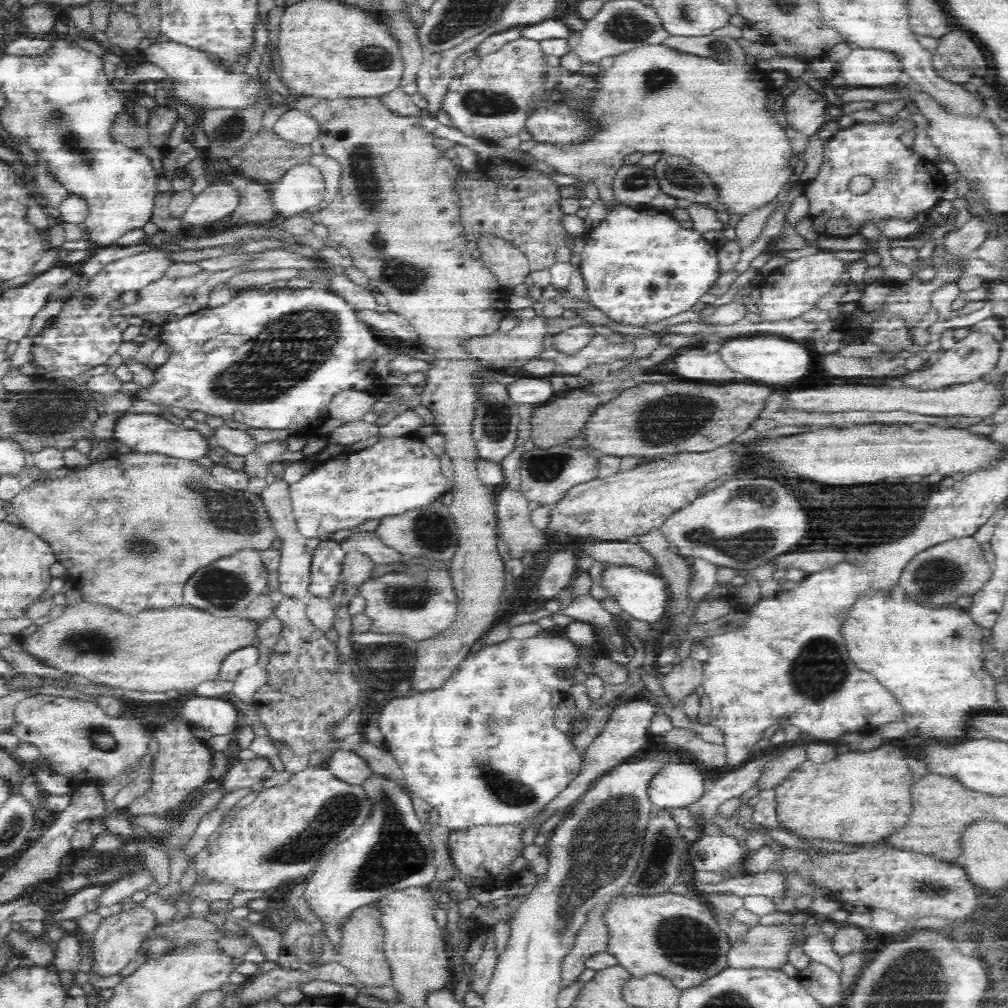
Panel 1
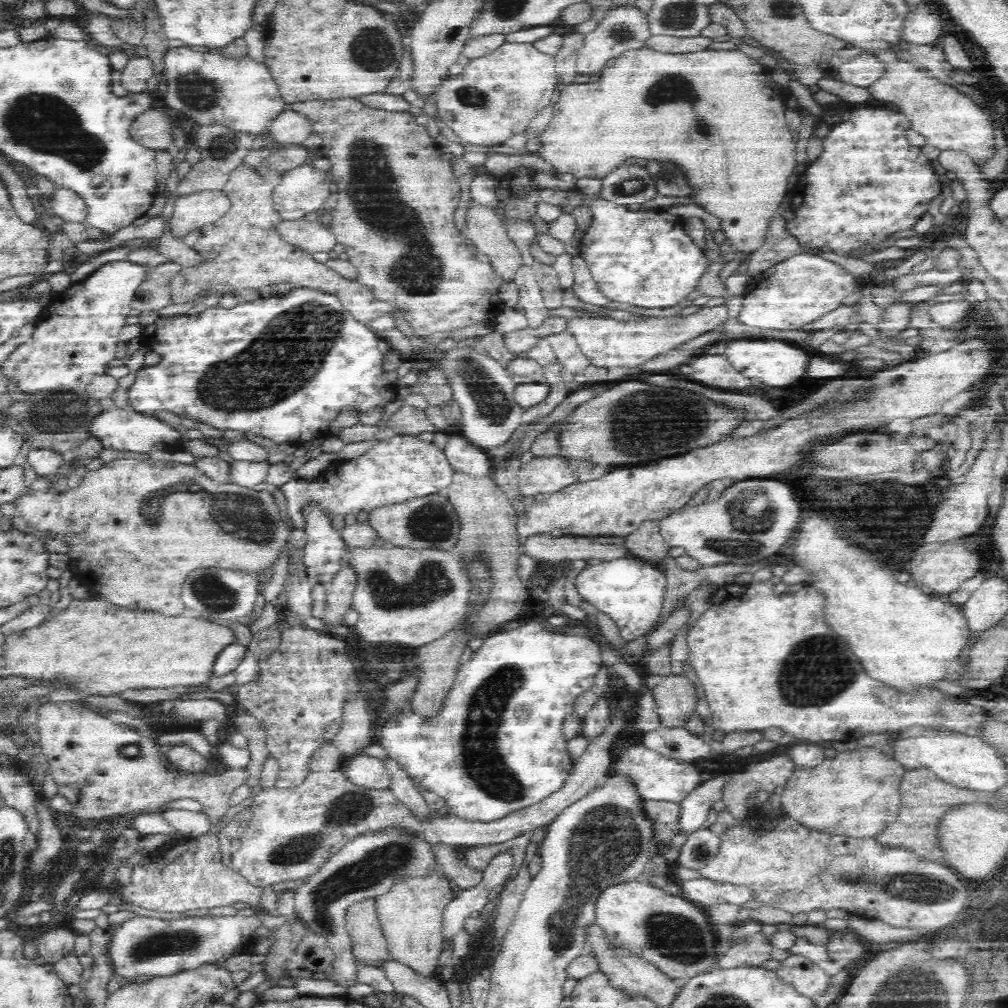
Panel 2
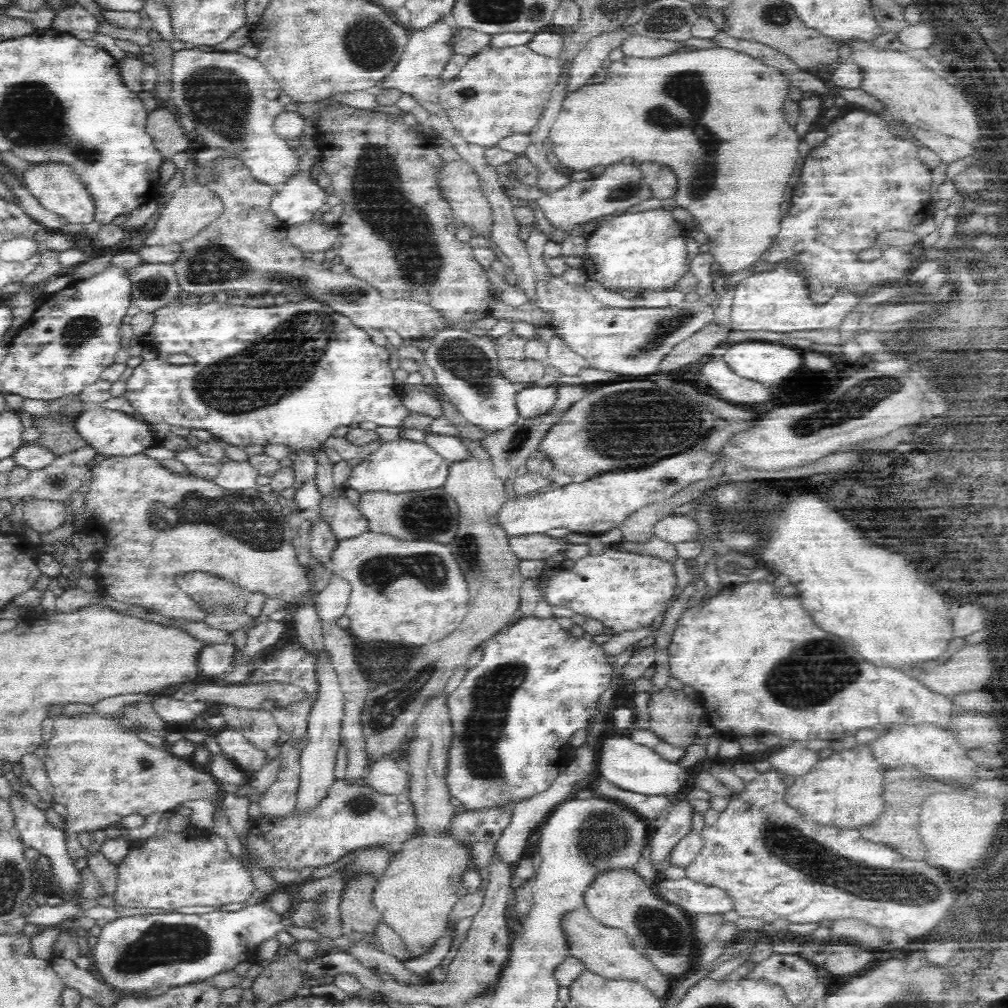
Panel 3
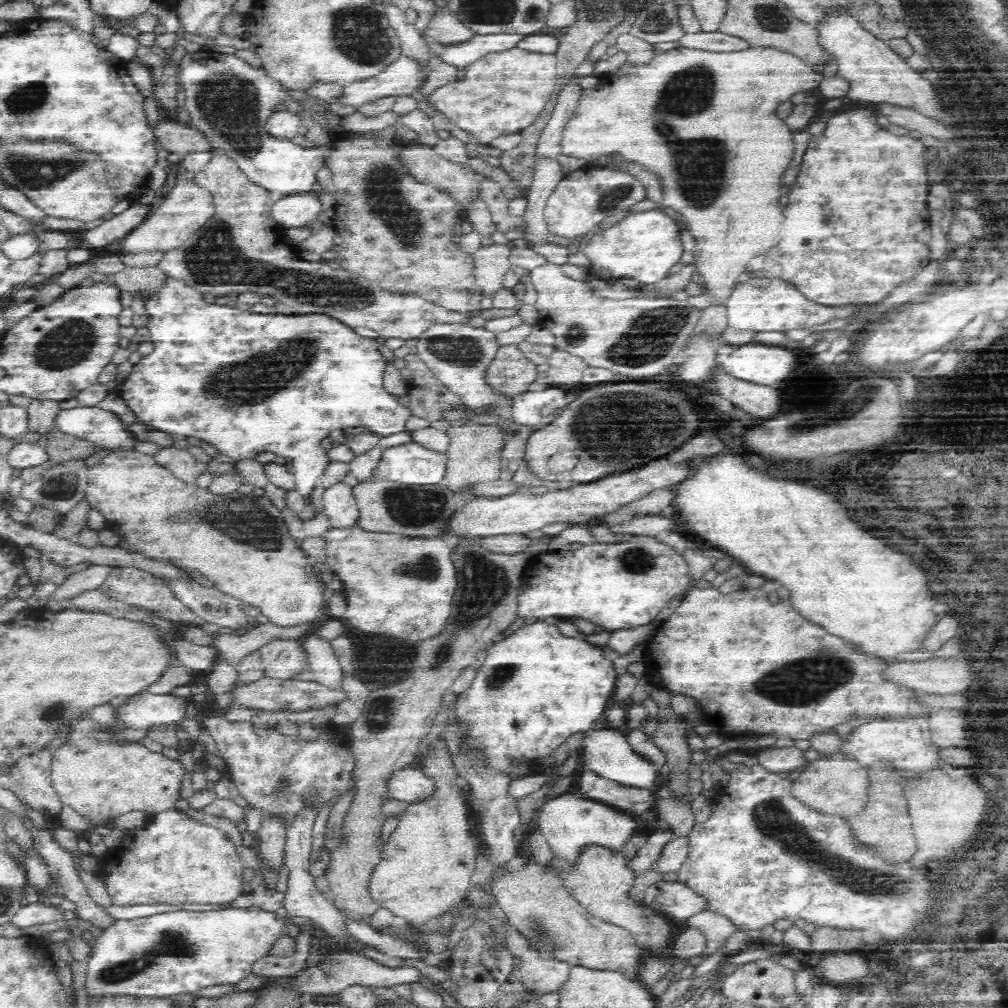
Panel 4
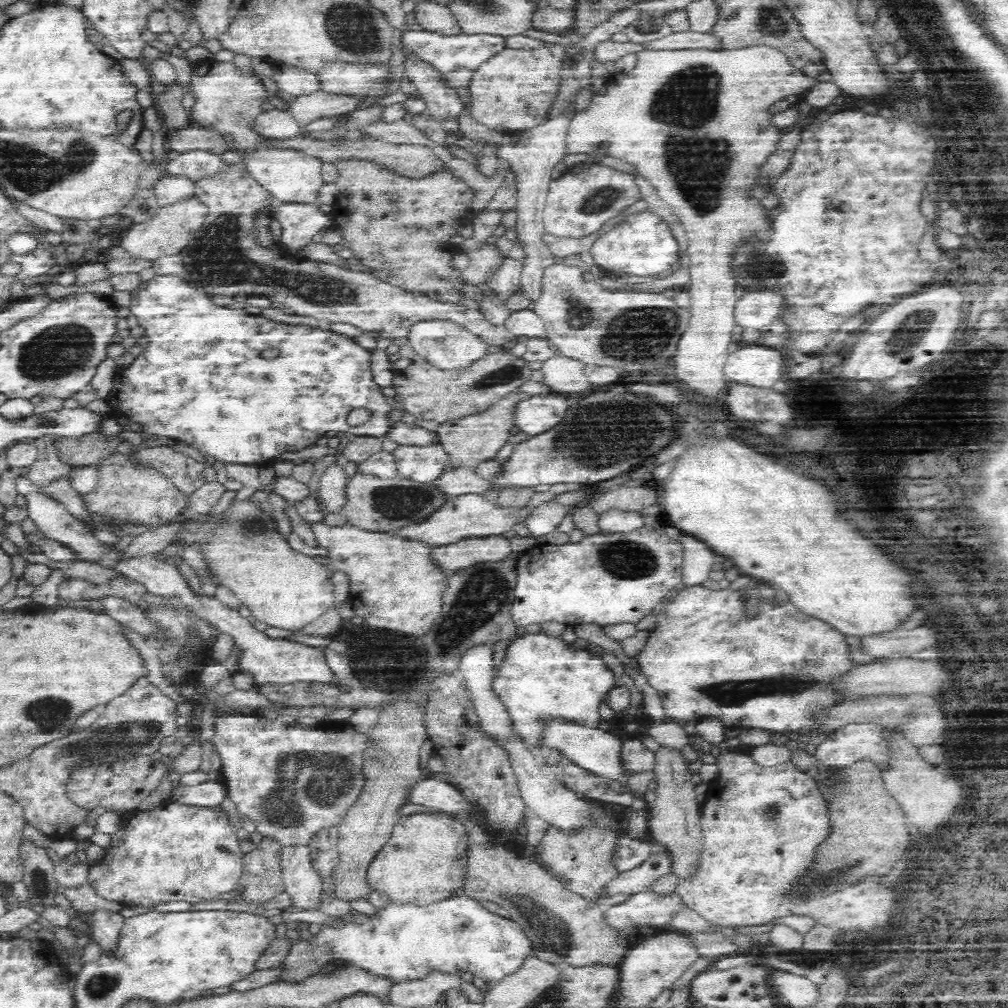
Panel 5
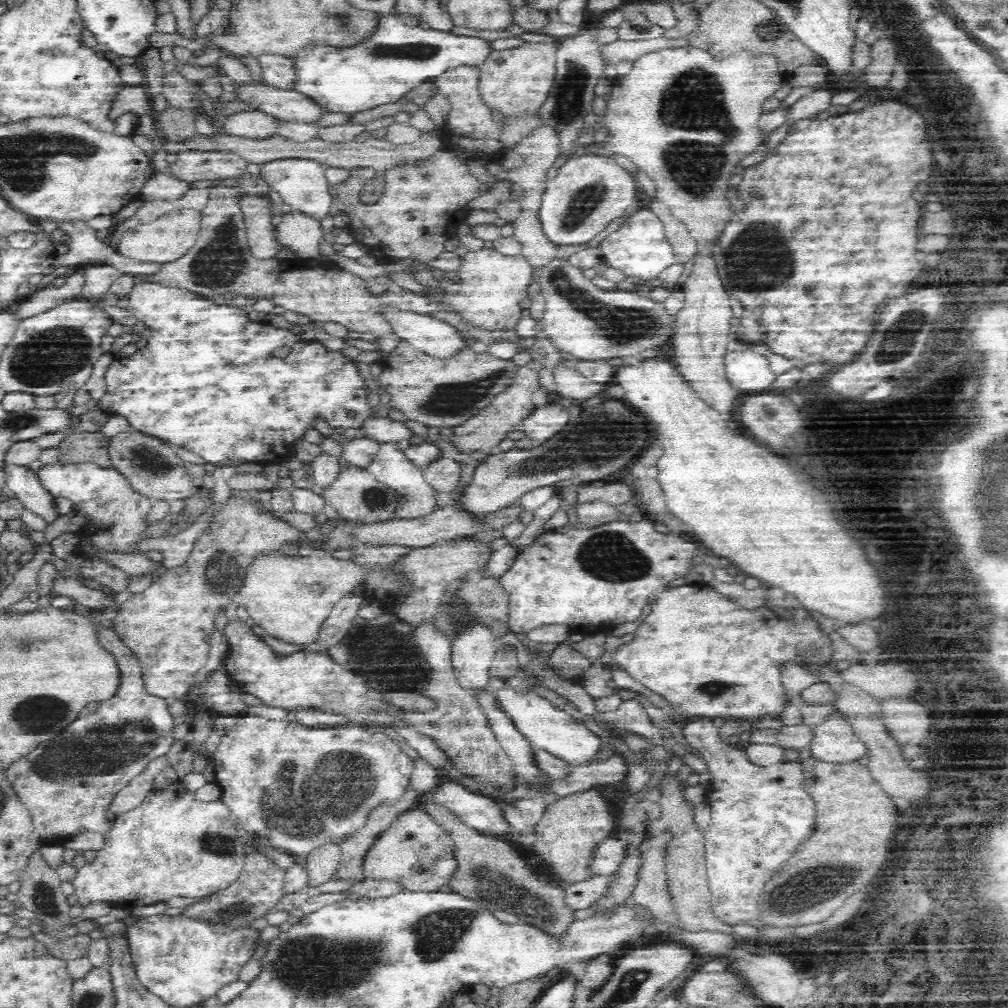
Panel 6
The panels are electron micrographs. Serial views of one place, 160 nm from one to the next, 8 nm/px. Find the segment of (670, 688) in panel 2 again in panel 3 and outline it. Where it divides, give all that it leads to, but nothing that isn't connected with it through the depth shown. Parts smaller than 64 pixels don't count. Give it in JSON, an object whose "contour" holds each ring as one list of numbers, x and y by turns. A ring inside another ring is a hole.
{"contour":[[666,688,654,692,650,697,650,730,660,739,676,748,688,748,694,744,696,728,700,726,705,712,700,704,694,703,683,691,673,692]]}

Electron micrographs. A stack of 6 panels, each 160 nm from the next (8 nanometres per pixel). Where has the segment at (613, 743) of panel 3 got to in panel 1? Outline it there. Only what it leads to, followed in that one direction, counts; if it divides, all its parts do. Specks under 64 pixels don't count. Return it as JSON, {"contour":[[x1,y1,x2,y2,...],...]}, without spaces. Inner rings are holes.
{"contour":[[690,763,662,765,649,784,650,820,660,810,690,806,704,794,707,787,707,781,698,772,696,765]]}

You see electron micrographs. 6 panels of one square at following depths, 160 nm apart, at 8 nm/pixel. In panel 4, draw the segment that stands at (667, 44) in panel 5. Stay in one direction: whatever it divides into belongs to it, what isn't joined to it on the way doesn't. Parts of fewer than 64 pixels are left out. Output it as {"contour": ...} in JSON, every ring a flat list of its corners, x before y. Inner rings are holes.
{"contour":[[722,32,684,33,676,42,682,48,705,49,706,52,736,52,746,50,748,44,740,38,728,36]]}

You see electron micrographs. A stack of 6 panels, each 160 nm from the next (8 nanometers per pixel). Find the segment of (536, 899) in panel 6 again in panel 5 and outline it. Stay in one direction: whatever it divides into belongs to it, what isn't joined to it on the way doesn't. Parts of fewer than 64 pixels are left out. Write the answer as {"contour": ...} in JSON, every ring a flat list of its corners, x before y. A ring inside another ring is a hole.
{"contour":[[490,842,469,843,465,855,468,866,461,884,465,895,479,902,498,904,498,908,508,912,509,918,529,934,536,956,556,966,560,973,566,966,581,967,595,962,618,967,631,948,628,933,615,932,603,924,602,906,564,888,541,863,518,858,504,844]]}

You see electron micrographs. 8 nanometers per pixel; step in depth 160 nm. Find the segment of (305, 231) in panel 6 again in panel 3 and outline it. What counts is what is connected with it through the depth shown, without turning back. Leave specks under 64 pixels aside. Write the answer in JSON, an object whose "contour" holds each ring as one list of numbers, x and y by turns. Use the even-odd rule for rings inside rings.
{"contour":[[318,148,309,149,300,158,300,174,275,193,270,203,272,214,286,226,306,224,318,217,320,207,327,202,329,191,318,185,310,172,314,168]]}

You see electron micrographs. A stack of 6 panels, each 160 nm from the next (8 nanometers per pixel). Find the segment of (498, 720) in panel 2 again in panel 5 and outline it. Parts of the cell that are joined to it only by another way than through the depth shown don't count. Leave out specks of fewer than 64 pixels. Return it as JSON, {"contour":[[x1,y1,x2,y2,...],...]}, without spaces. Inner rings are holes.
{"contour":[[536,630,520,632,520,637,513,640,507,648,505,658,498,670,494,672,492,687,504,701,506,709,512,715,514,731,518,731,526,741,541,747,541,720,548,715,564,718,582,726,597,728,602,721,599,716,600,703,607,692,614,688,614,672,597,655,587,648,578,650,560,638,550,638]]}

